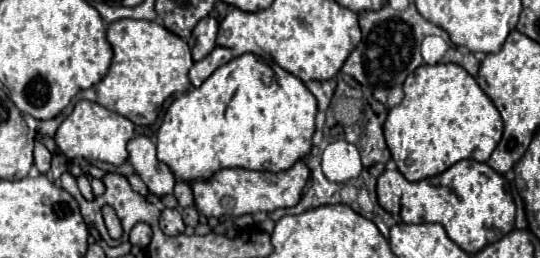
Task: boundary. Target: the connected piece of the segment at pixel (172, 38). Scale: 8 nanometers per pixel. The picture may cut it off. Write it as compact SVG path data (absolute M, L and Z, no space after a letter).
M119 19L107 27L107 41L111 43L115 55L105 79L91 89L79 91L63 112L54 119L39 121L30 115L24 115L31 132L39 132L53 138L63 119L71 113L75 103L81 99L99 103L105 109L127 117L131 123L145 127L157 119L157 113L167 97L175 93L183 93L191 87L189 69L193 65L193 59L191 59L189 45L175 33L167 31L163 25L155 21Z

